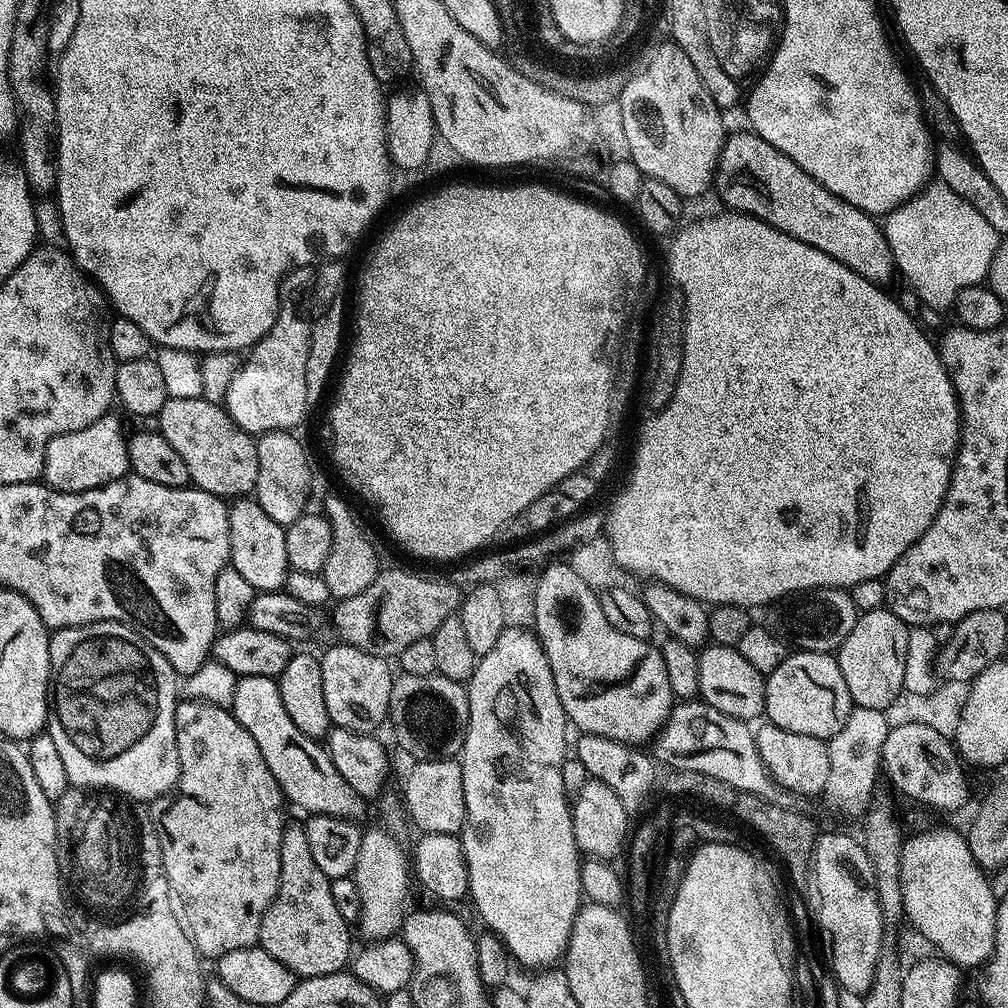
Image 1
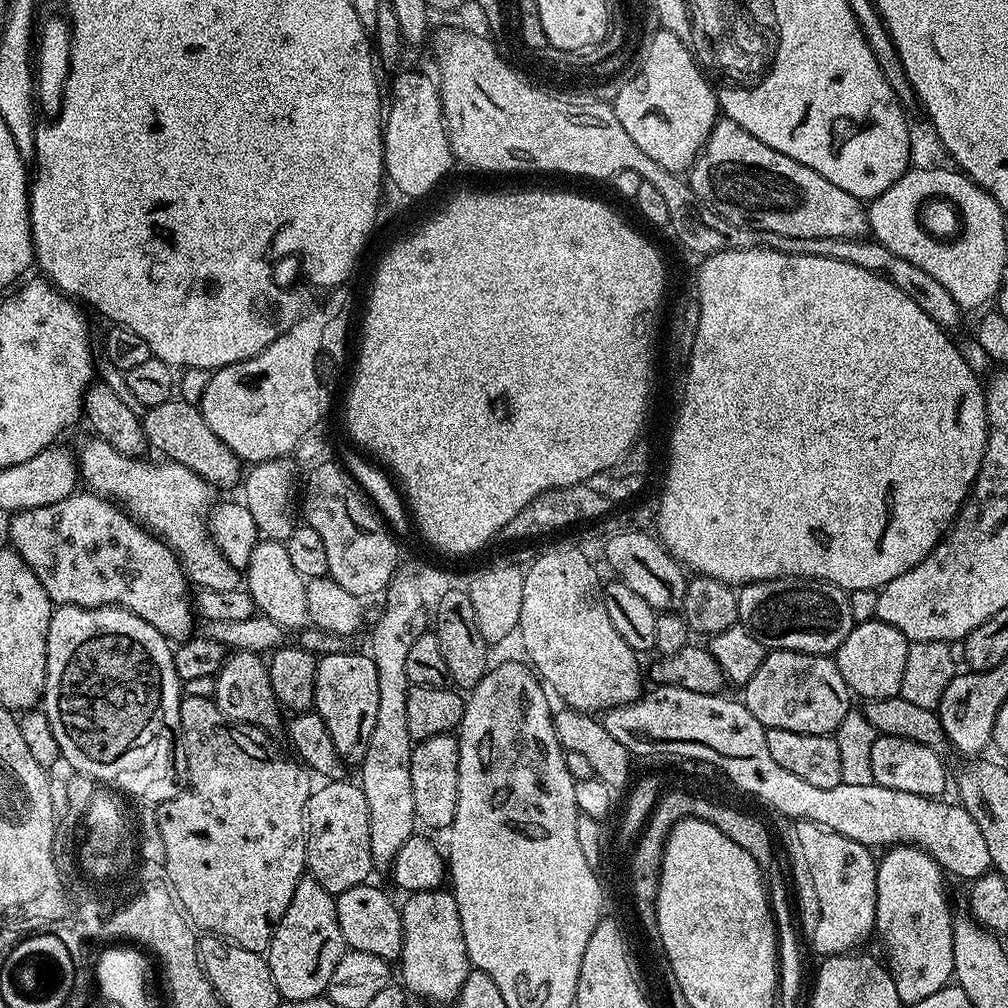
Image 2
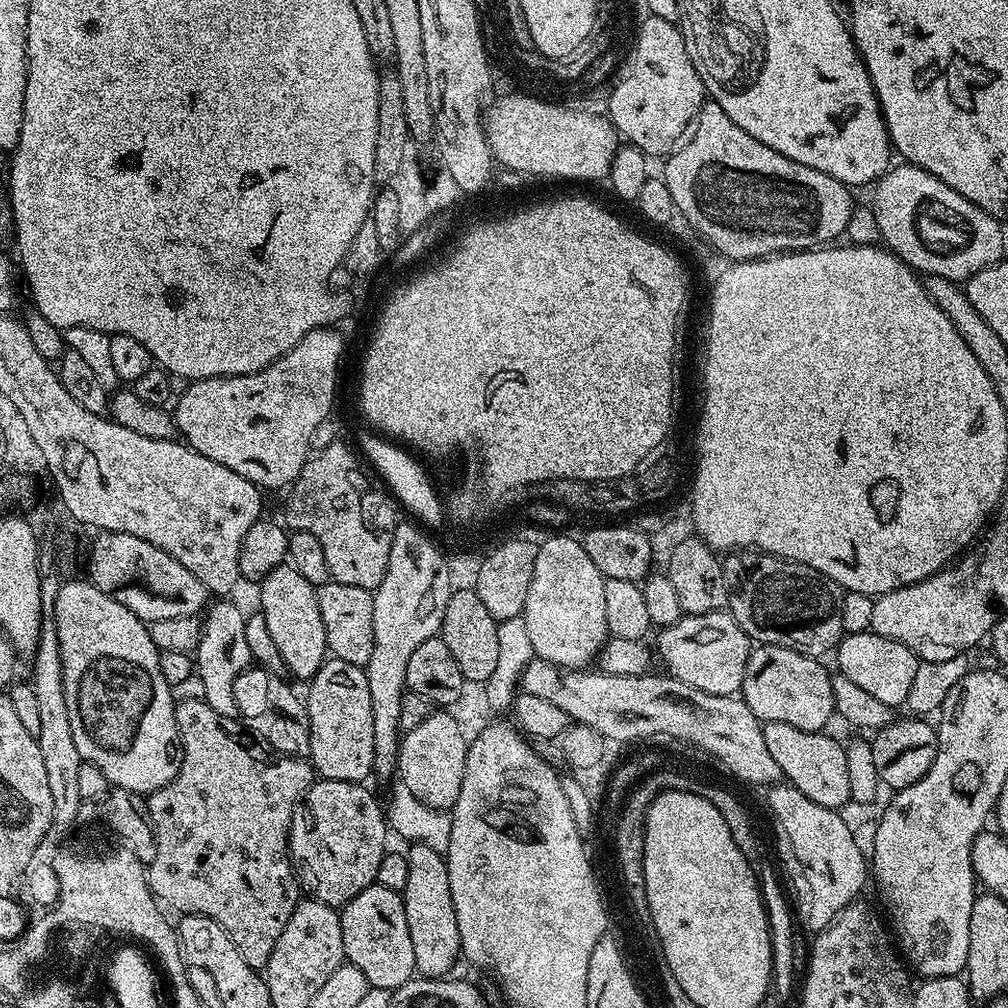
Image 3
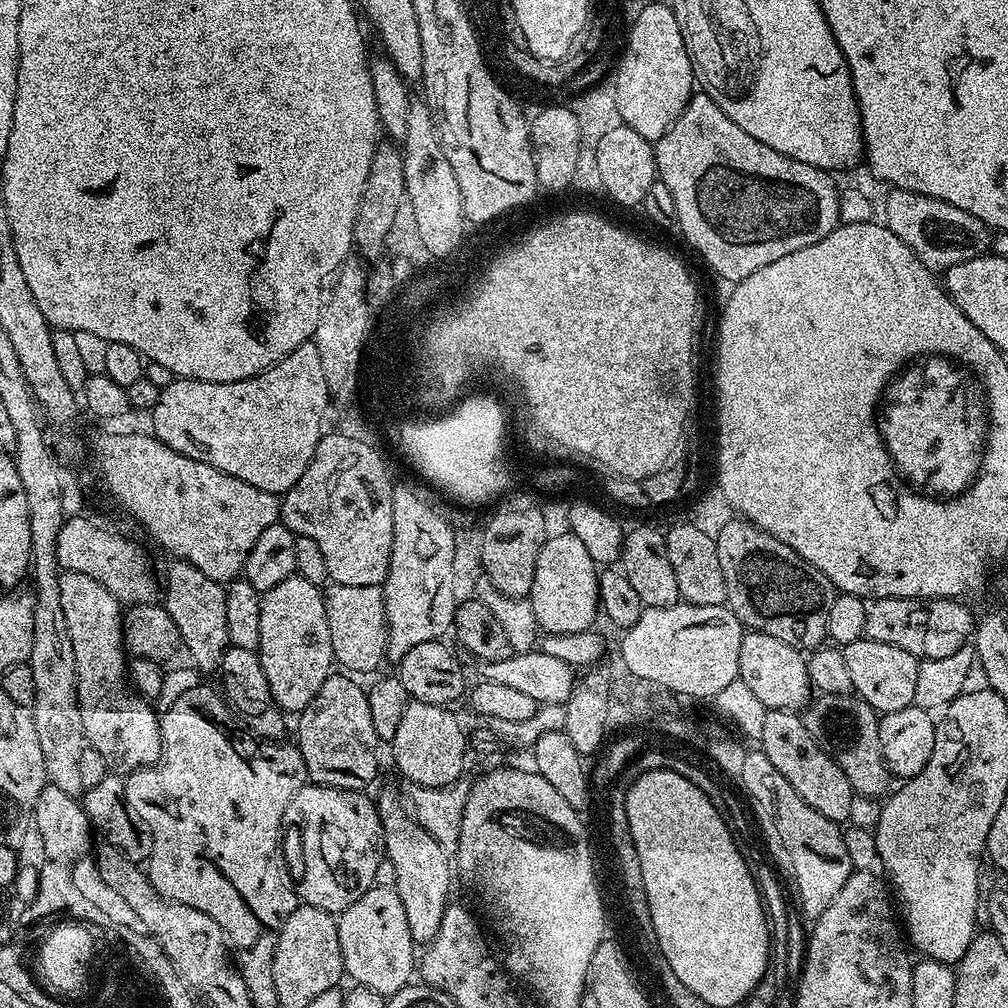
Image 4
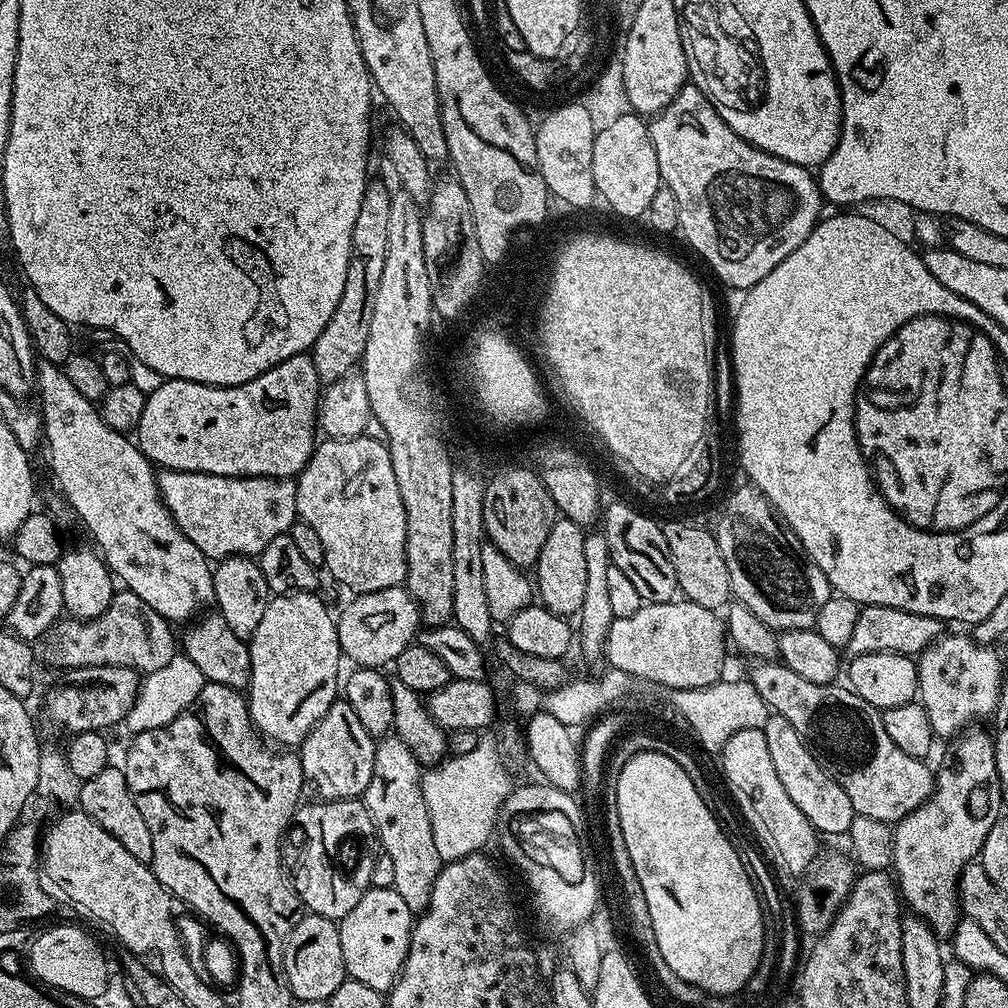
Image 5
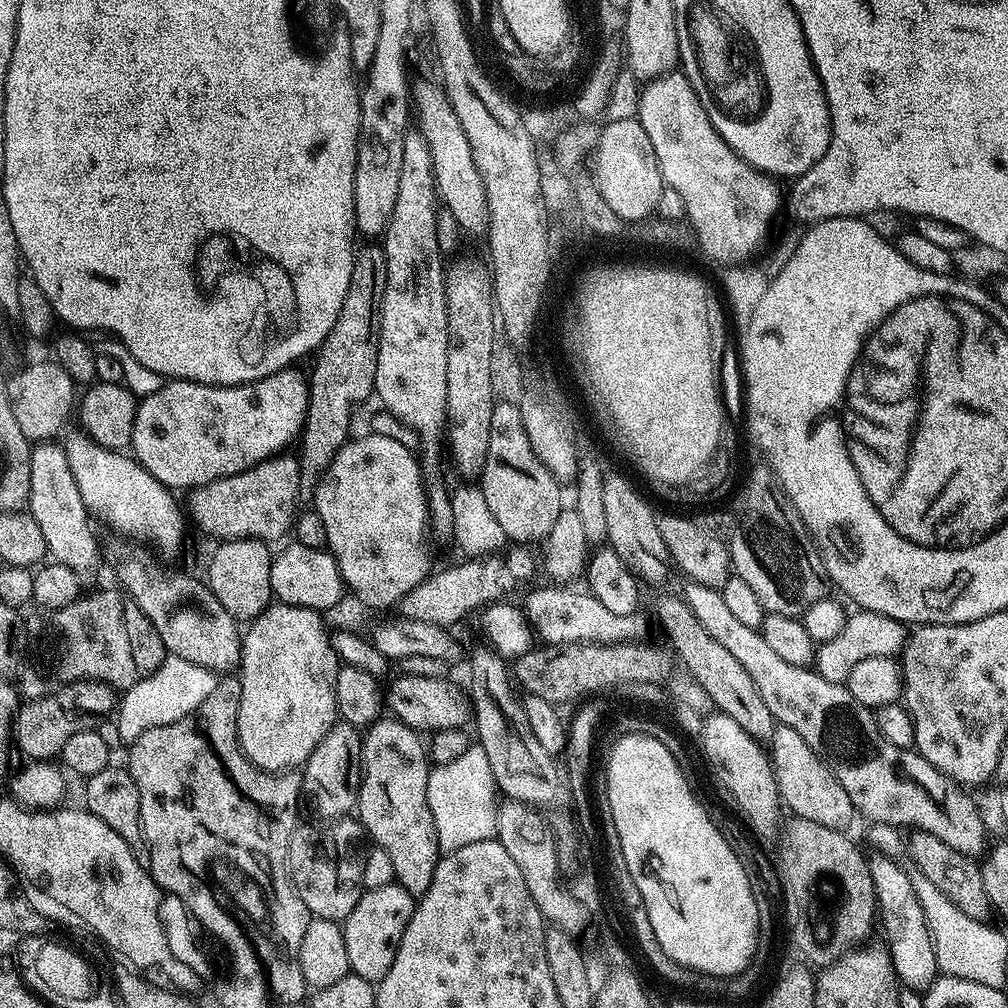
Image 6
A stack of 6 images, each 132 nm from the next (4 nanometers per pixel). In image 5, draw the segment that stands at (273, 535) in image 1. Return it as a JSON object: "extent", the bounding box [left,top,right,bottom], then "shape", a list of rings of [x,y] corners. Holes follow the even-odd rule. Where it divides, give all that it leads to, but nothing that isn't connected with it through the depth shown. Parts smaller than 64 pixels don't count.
{"extent":[246,591,342,746],"shape":[[[315,591],[273,595],[266,606],[266,614],[262,614],[262,622],[258,622],[258,630],[254,630],[251,640],[247,641],[250,654],[249,685],[246,689],[248,713],[261,737],[269,741],[272,739],[271,743],[276,746],[303,744],[312,727],[338,699],[342,653],[338,642],[336,620],[333,613],[332,616],[328,613],[327,606],[316,595]]]}

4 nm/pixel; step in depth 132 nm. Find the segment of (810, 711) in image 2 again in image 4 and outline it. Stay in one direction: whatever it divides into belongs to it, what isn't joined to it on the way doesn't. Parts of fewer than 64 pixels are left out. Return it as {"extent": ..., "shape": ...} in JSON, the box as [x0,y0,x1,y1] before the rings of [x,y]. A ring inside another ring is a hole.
{"extent":[738,631,813,712],"shape":[[[745,631],[742,654],[738,654],[738,666],[738,679],[750,688],[751,693],[767,709],[777,708],[783,712],[800,710],[809,703],[813,695],[805,653],[799,652],[794,646],[786,646],[786,642],[778,642],[778,638],[770,638],[770,634]]]}

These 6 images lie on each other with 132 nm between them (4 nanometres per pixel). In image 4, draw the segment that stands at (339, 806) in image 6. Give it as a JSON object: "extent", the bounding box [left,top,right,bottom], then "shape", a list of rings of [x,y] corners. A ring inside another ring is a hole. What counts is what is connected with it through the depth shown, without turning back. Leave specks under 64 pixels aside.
{"extent":[298,674,378,790],"shape":[[[348,674],[328,676],[316,697],[299,713],[298,747],[311,783],[364,790],[376,776],[378,741],[374,734],[374,721],[370,719],[368,693],[352,680],[355,679]]]}

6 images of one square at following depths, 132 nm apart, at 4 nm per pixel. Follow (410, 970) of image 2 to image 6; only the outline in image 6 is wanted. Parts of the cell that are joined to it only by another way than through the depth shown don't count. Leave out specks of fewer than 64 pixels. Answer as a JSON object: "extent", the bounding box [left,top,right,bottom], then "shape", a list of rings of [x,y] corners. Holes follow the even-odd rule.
{"extent":[358,718,442,898],"shape":[[[381,718],[368,725],[360,746],[362,779],[358,793],[358,819],[364,827],[367,839],[390,857],[396,875],[395,883],[402,885],[414,898],[422,897],[434,882],[434,870],[442,855],[438,846],[438,834],[434,830],[434,814],[430,814],[430,802],[426,798],[430,761],[425,741],[415,728],[407,728],[395,718]]]}

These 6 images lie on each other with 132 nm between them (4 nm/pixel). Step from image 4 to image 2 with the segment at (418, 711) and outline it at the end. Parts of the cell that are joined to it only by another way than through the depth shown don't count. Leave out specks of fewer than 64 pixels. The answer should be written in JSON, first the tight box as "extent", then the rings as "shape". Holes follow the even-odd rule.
{"extent":[410,734,460,830],"shape":[[[438,734],[419,741],[410,758],[410,786],[414,790],[417,821],[428,828],[447,830],[454,822],[458,806],[458,754],[460,741],[452,734]]]}

